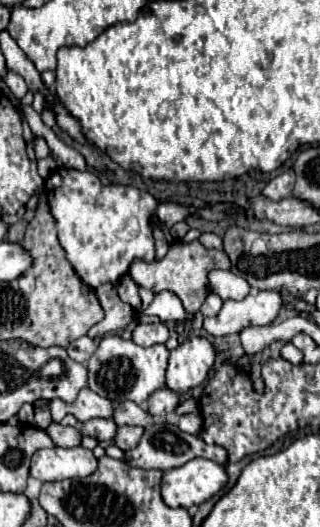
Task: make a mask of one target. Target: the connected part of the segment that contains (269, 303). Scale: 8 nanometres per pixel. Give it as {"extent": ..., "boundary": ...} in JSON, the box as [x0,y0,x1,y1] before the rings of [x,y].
{"extent":[203,290,283,336],"boundary":[[[261,290],[255,296],[247,296],[239,302],[223,302],[221,312],[215,318],[205,318],[203,328],[213,336],[237,334],[245,326],[265,326],[271,324],[283,306],[283,298],[275,290]]]}

